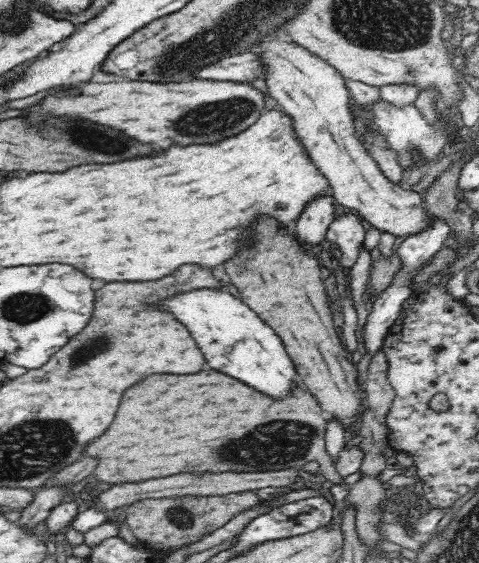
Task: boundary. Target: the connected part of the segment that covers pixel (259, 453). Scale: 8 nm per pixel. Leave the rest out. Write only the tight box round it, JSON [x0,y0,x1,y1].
[84,372,342,485]

